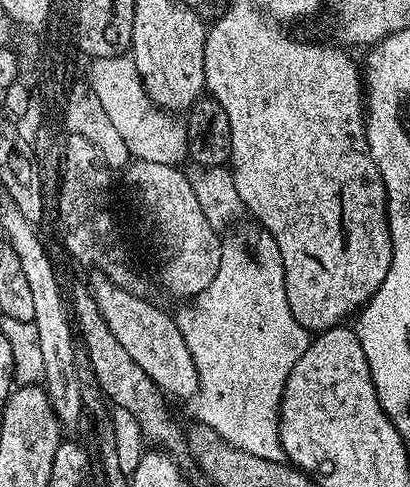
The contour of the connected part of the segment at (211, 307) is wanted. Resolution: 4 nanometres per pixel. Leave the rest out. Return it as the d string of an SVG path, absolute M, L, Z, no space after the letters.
M263 232L260 233L259 251L251 254L251 250L239 238L226 239L223 242L223 251L221 252L221 268L217 268L217 276L213 276L213 284L205 288L202 294L198 295L190 304L184 308L180 314L174 315L177 328L181 328L181 336L185 336L185 345L189 347L189 352L193 356L193 364L197 364L197 376L199 377L199 390L193 399L195 405L195 422L204 422L217 436L221 436L233 448L239 448L241 452L249 452L252 456L261 456L261 460L273 460L274 462L284 461L281 440L279 439L279 405L283 399L283 389L285 380L289 380L289 372L293 372L293 364L305 356L305 348L309 348L312 335L289 312L289 300L285 296L285 268L281 260L281 252L277 244L271 239L271 235Z

